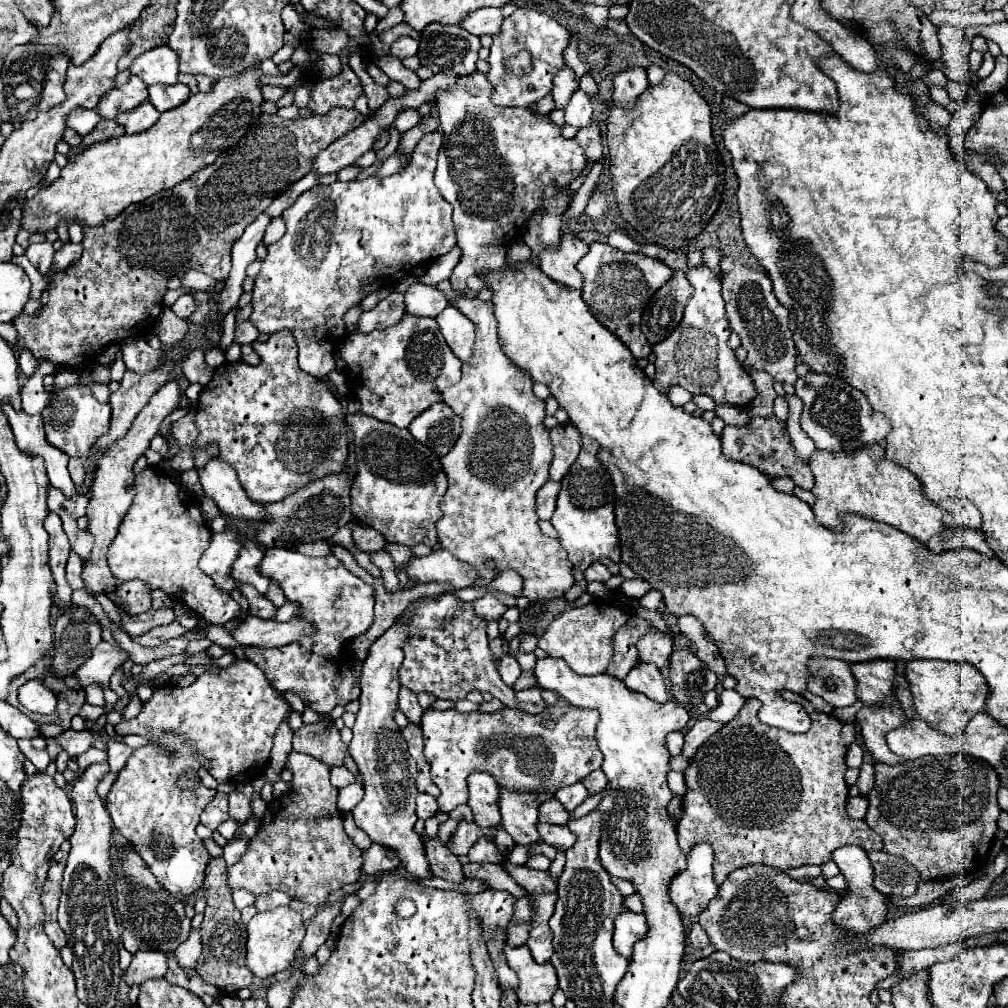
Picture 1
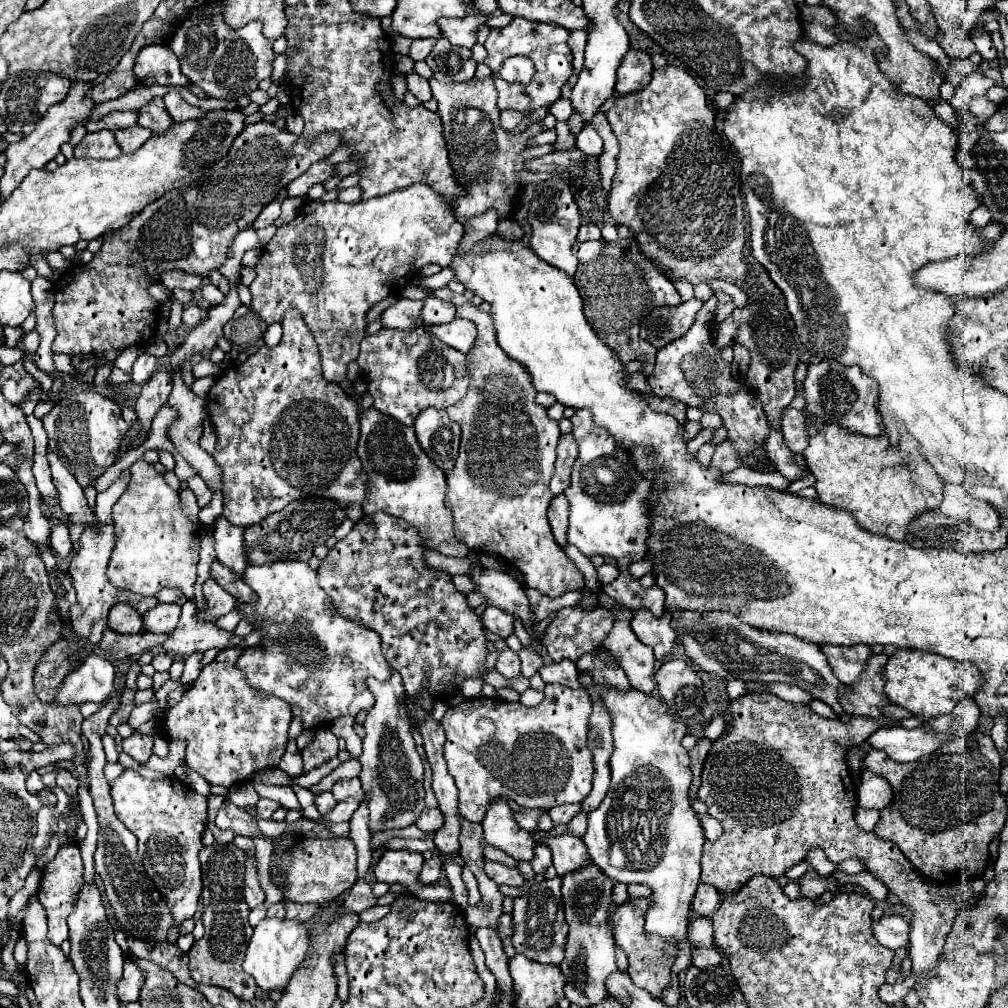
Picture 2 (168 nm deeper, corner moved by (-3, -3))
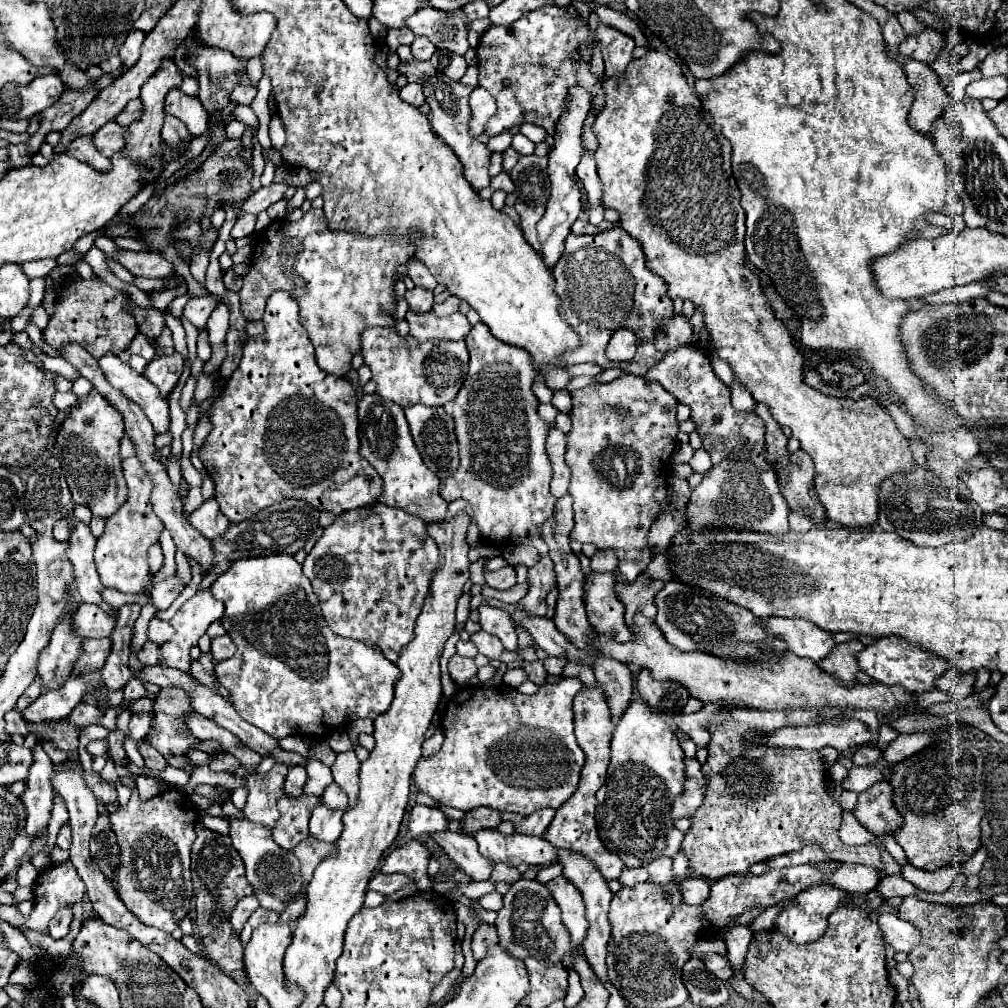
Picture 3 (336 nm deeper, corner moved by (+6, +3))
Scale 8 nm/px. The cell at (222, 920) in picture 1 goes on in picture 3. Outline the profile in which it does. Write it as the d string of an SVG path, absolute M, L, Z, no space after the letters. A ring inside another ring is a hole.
M202 823L196 825L196 841L192 845L192 879L194 879L194 903L196 903L196 929L200 943L204 945L204 957L224 973L244 971L242 943L236 931L232 931L230 915L240 897L254 893L252 885L246 881L244 863L238 851L232 847L228 835L214 833Z

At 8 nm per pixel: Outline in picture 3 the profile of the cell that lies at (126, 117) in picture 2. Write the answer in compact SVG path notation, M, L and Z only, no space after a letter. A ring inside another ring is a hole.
M132 99L126 105L126 109L116 115L116 123L120 123L122 127L128 127L132 121L140 119L140 109L142 109L142 101L140 99Z

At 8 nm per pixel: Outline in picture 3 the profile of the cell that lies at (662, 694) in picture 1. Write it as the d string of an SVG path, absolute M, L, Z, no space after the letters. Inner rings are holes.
M590 575L584 593L590 625L600 635L612 635L618 643L632 641L632 633L624 623L624 605L614 593L614 575Z

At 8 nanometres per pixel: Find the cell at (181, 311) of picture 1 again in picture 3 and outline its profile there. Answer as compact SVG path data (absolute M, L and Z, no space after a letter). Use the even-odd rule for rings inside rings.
M198 297L198 299L190 299L184 307L184 317L198 329L206 327L206 321L210 317L210 313L214 311L218 299L216 297Z

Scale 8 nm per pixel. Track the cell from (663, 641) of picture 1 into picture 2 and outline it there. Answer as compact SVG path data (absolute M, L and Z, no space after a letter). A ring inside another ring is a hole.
M639 609L639 611L635 611L635 615L631 619L631 627L641 643L653 647L655 659L663 659L675 643L675 631L671 627L669 611L663 611L661 617L655 617L647 609Z

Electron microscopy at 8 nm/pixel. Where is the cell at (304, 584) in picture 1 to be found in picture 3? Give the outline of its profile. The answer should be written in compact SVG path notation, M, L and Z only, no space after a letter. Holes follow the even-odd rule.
M280 553L234 561L230 569L214 581L210 593L224 603L226 611L220 621L238 647L230 659L214 667L214 673L220 685L230 691L232 705L244 721L260 727L274 739L282 739L298 727L336 725L338 729L360 717L376 719L376 715L382 715L390 707L394 683L396 677L400 677L398 667L384 659L380 647L340 637L328 629L312 585L292 555Z

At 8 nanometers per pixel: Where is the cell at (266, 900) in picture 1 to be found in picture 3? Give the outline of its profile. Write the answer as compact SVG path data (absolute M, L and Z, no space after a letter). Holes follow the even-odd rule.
M258 907L252 917L248 919L248 923L256 929L260 923L276 923L278 921L278 913L276 911L270 911L270 909L264 909L264 907Z

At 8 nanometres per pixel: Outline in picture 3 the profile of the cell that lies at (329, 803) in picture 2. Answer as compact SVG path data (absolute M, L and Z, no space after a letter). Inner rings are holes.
M312 755L306 757L306 773L308 773L308 781L304 785L304 795L318 795L320 797L324 793L324 789L332 783L330 767Z

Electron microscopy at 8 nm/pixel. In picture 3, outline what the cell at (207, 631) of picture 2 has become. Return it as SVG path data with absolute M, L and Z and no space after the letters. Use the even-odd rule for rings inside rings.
M154 617L150 621L150 627L148 627L148 639L152 643L158 643L158 645L164 645L166 641L170 641L174 635L174 627L168 623L168 621L162 621L158 617Z

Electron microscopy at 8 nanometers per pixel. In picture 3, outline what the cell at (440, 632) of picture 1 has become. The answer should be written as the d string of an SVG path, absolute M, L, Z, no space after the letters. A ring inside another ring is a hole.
M382 503L358 507L340 513L330 527L324 529L314 549L306 555L304 575L312 579L314 593L320 601L322 615L336 635L352 637L378 645L382 655L396 663L402 647L414 639L414 623L430 593L432 575L438 567L438 545L426 533L426 523L400 509Z

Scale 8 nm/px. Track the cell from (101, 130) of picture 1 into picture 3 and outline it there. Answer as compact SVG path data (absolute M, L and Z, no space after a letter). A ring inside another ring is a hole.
M80 135L80 137L76 137L76 139L68 145L66 155L74 157L74 159L78 159L78 161L90 163L90 165L92 165L94 169L98 169L98 171L108 171L108 167L112 167L112 165L110 165L110 159L104 157L104 155L96 149L96 145L94 145L94 141L92 141L92 135Z

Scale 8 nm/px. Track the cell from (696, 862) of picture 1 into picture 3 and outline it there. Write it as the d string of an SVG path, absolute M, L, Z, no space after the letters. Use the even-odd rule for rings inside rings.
M688 877L680 881L682 889L682 901L686 905L702 905L710 895L710 883L700 877Z

